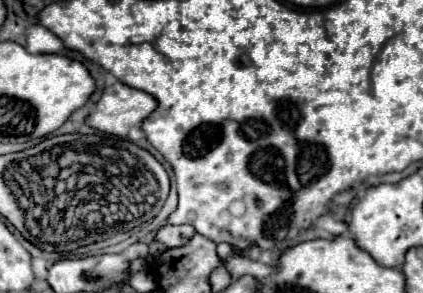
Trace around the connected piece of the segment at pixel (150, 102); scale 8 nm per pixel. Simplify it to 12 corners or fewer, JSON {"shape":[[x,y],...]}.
{"shape":[[115,82],[105,88],[95,130],[127,138],[155,108],[147,92]]}

